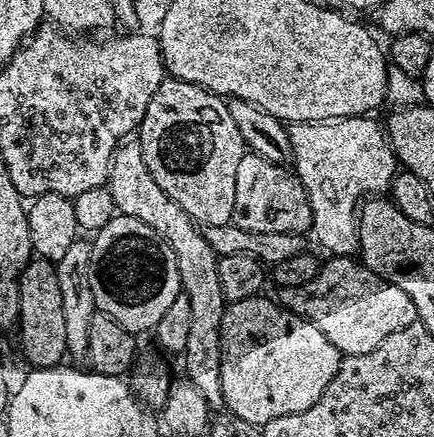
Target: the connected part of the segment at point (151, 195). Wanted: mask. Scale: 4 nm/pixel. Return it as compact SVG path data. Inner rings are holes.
M128 141L116 148L116 156L112 158L112 171L108 175L107 187L112 191L117 212L121 215L138 217L138 221L146 221L154 233L167 243L178 261L180 274L180 290L190 301L190 333L186 336L186 349L182 352L184 371L187 382L193 383L206 397L209 408L224 407L222 397L222 321L226 304L222 293L222 284L218 281L218 256L216 250L209 245L207 236L197 227L180 206L162 189L158 189L158 181L150 177L150 169L146 169L146 161L142 157L139 142Z

